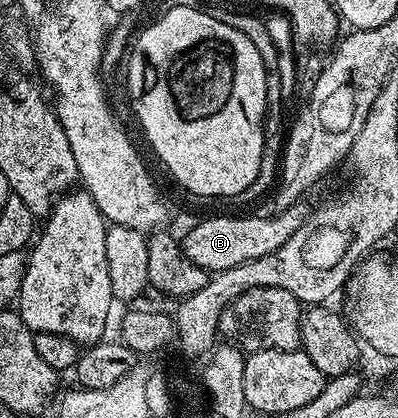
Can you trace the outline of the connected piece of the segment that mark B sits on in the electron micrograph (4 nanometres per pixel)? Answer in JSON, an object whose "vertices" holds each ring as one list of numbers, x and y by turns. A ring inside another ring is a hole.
{"vertices":[[294,205,289,210,269,213,269,218,235,218,232,214,220,214,217,218,200,218,182,237,184,254,190,260,194,260,198,268,209,272,219,272,226,268,234,268,234,264,246,264,246,260,270,256,270,252,286,244,286,240,290,240,290,236,294,236,294,232,298,232,298,228,304,223,306,214,300,209,299,205]]}

